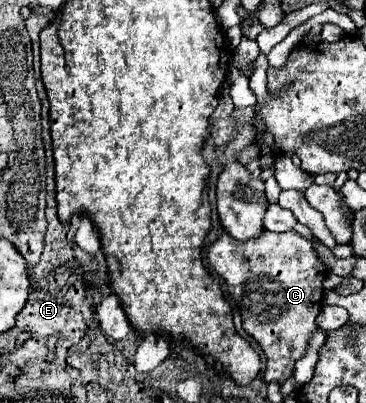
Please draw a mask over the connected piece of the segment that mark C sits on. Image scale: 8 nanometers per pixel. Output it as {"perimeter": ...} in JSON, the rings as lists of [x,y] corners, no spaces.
{"perimeter":[[[222,231],[218,239],[208,247],[206,257],[212,269],[226,281],[228,293],[232,295],[232,299],[236,301],[242,313],[244,331],[252,335],[254,341],[266,353],[264,381],[266,383],[276,381],[282,385],[288,377],[292,377],[294,363],[300,357],[304,357],[304,353],[310,347],[310,337],[318,331],[316,315],[322,307],[322,297],[324,297],[322,281],[326,277],[326,267],[322,265],[316,251],[312,249],[312,243],[294,231],[286,231],[286,233],[262,231],[262,235],[246,241],[238,241],[230,233]]]}

